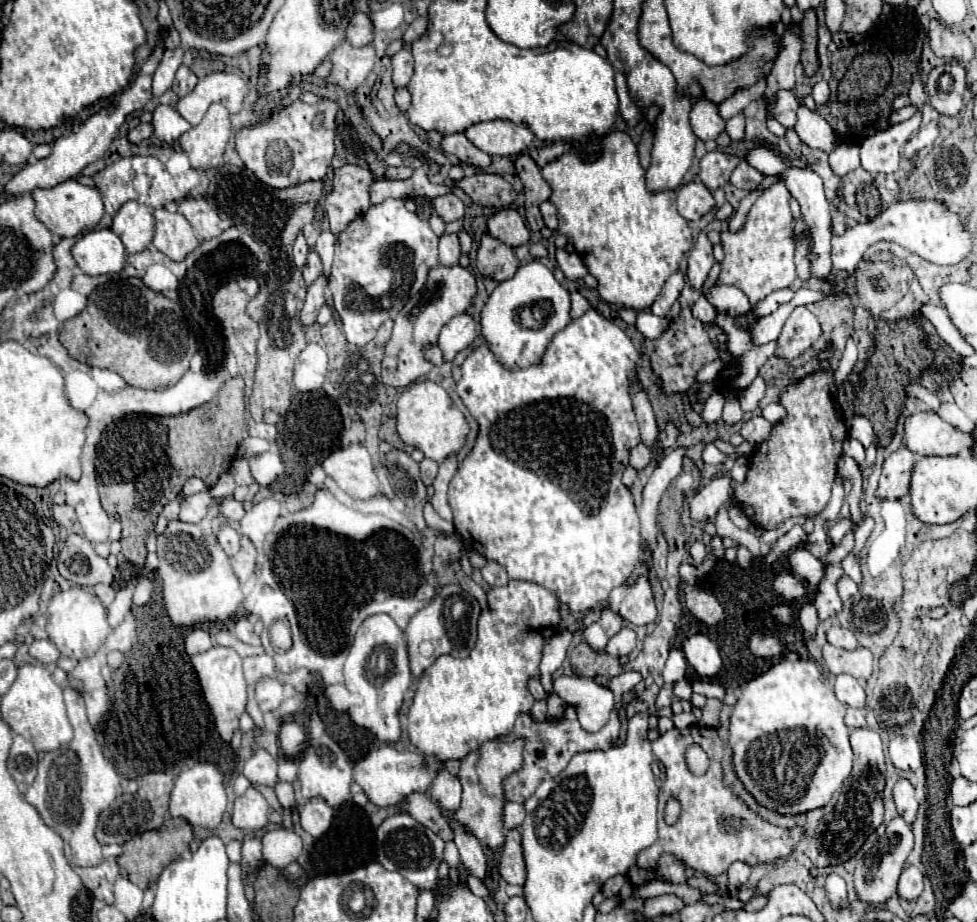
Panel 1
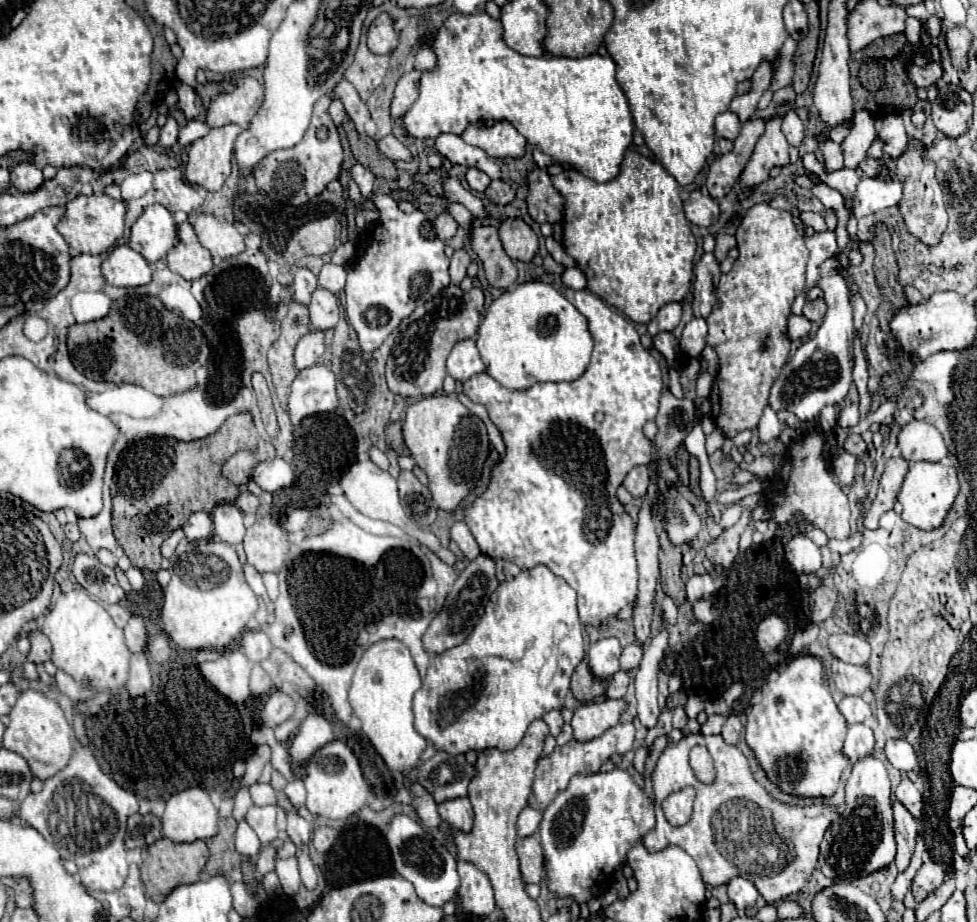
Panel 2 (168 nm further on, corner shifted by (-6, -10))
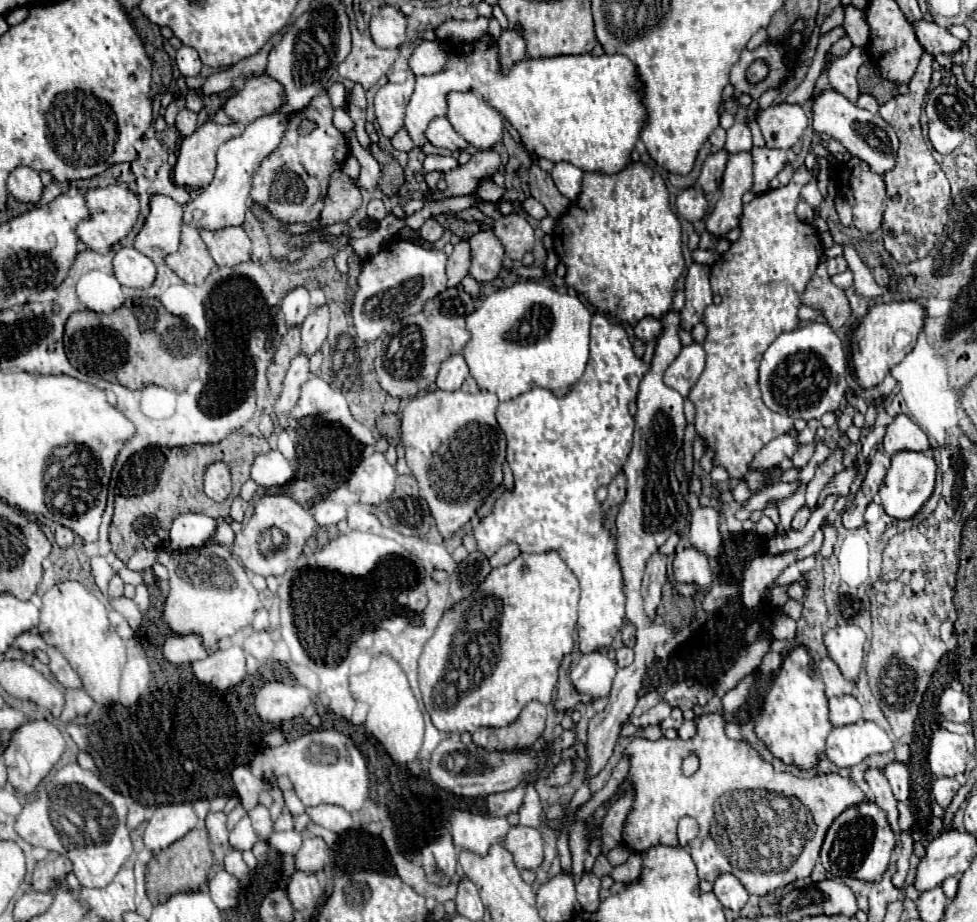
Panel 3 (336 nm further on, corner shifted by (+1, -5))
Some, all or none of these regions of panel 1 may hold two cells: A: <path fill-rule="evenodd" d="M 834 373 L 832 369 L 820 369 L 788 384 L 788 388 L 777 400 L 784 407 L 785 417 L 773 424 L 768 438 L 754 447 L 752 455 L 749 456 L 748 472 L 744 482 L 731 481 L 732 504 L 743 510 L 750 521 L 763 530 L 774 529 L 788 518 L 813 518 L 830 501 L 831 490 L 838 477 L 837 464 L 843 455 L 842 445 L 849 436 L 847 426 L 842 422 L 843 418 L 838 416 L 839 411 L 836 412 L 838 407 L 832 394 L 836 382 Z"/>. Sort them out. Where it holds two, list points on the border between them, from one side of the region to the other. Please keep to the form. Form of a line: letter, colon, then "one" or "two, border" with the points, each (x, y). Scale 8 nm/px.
A: one

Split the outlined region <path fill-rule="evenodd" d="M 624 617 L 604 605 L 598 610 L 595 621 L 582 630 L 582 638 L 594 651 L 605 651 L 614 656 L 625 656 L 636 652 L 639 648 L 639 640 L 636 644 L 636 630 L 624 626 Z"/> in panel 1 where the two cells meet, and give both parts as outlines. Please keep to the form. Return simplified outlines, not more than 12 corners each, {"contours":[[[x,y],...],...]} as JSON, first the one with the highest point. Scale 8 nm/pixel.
{"contours":[[[604,605],[582,630],[594,651],[605,651],[624,617]],[[622,627],[605,652],[625,656],[636,652],[636,630]]]}

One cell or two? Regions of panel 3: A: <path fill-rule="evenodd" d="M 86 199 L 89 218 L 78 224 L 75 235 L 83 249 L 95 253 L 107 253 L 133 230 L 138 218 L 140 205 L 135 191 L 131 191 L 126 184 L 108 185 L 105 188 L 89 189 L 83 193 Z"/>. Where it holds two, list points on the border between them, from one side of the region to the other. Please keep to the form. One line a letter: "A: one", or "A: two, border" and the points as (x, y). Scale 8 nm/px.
A: one

